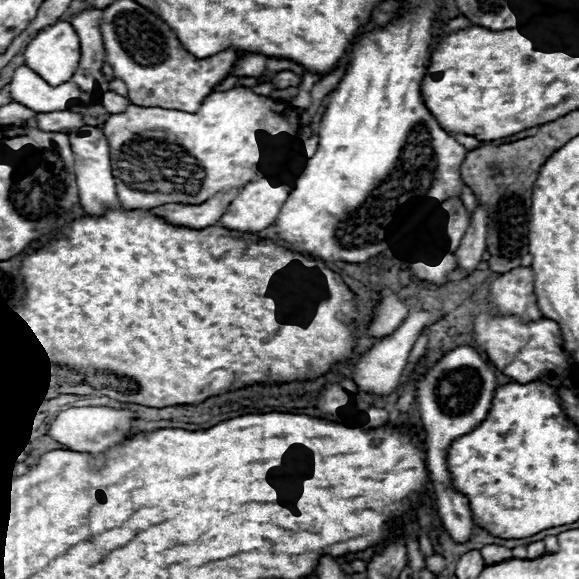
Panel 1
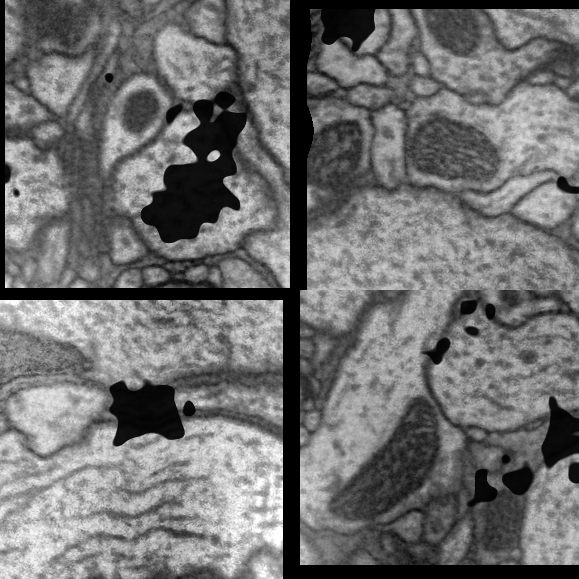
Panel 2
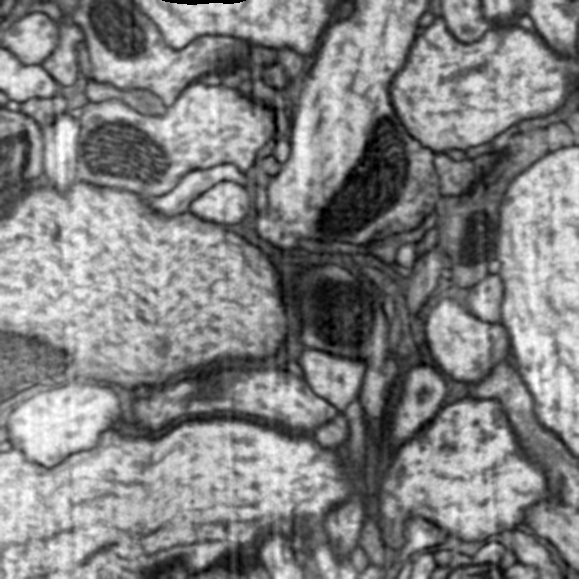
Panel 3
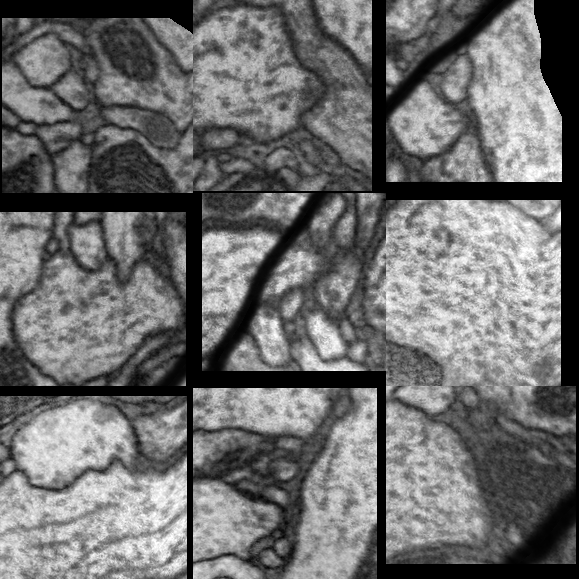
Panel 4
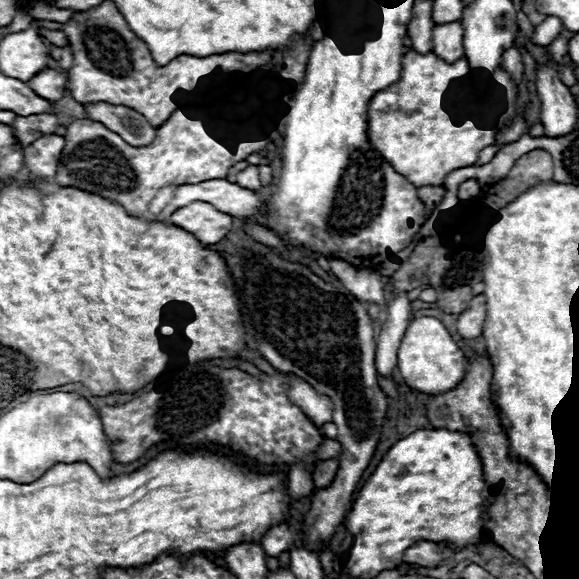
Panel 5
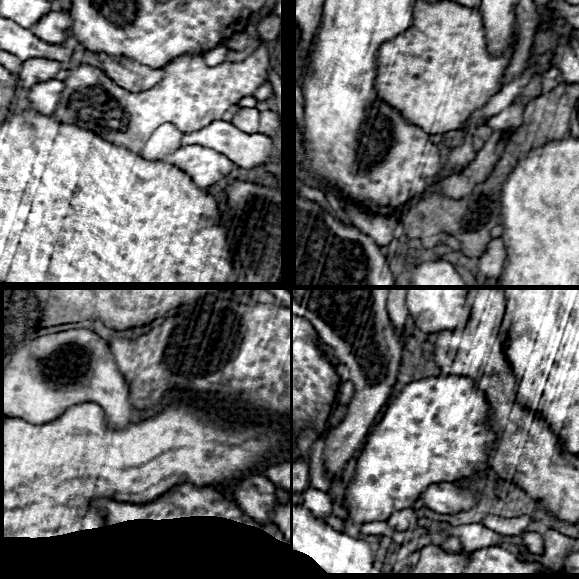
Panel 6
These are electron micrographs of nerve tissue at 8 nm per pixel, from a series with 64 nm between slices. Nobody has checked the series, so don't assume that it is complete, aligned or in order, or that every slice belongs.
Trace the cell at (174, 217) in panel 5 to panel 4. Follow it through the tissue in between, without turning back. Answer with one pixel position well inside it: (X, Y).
(428, 391)

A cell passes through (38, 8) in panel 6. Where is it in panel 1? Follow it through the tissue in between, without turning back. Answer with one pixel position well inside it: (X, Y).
(54, 54)

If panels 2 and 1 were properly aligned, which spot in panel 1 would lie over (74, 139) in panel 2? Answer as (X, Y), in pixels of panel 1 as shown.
(401, 427)

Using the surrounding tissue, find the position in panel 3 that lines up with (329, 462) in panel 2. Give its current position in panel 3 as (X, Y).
(299, 188)

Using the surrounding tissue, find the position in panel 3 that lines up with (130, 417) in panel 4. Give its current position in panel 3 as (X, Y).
(123, 396)

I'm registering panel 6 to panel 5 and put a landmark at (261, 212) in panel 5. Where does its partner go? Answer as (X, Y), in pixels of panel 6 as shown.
(260, 155)

